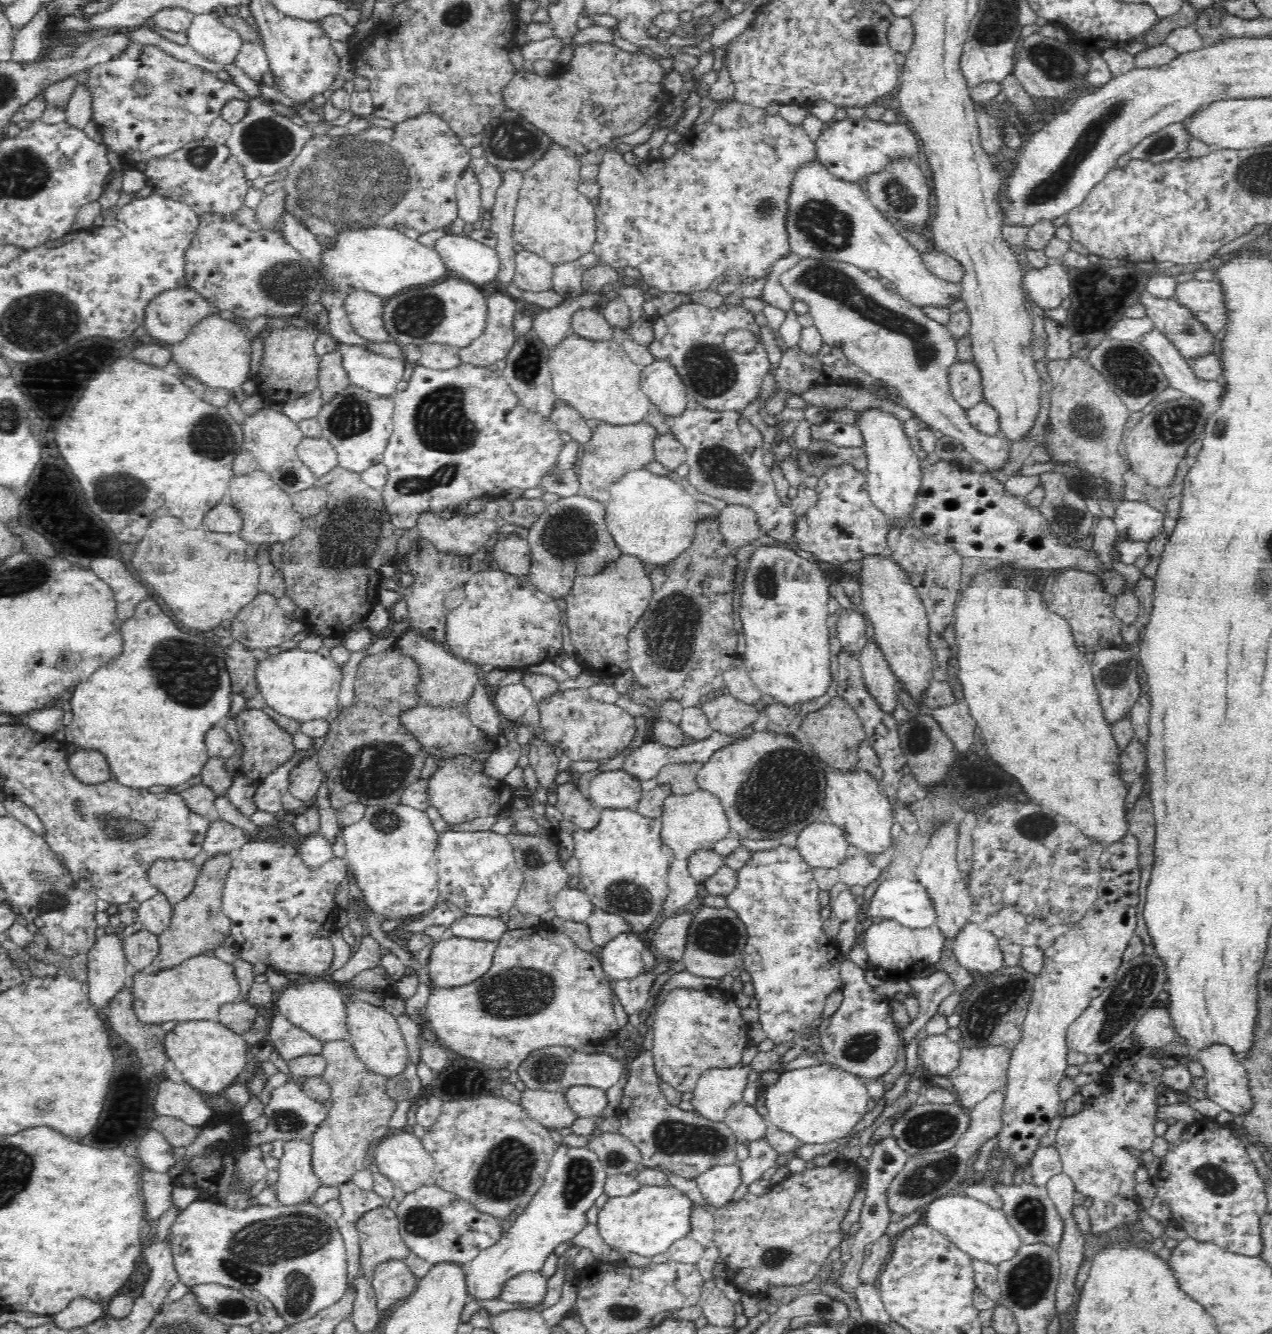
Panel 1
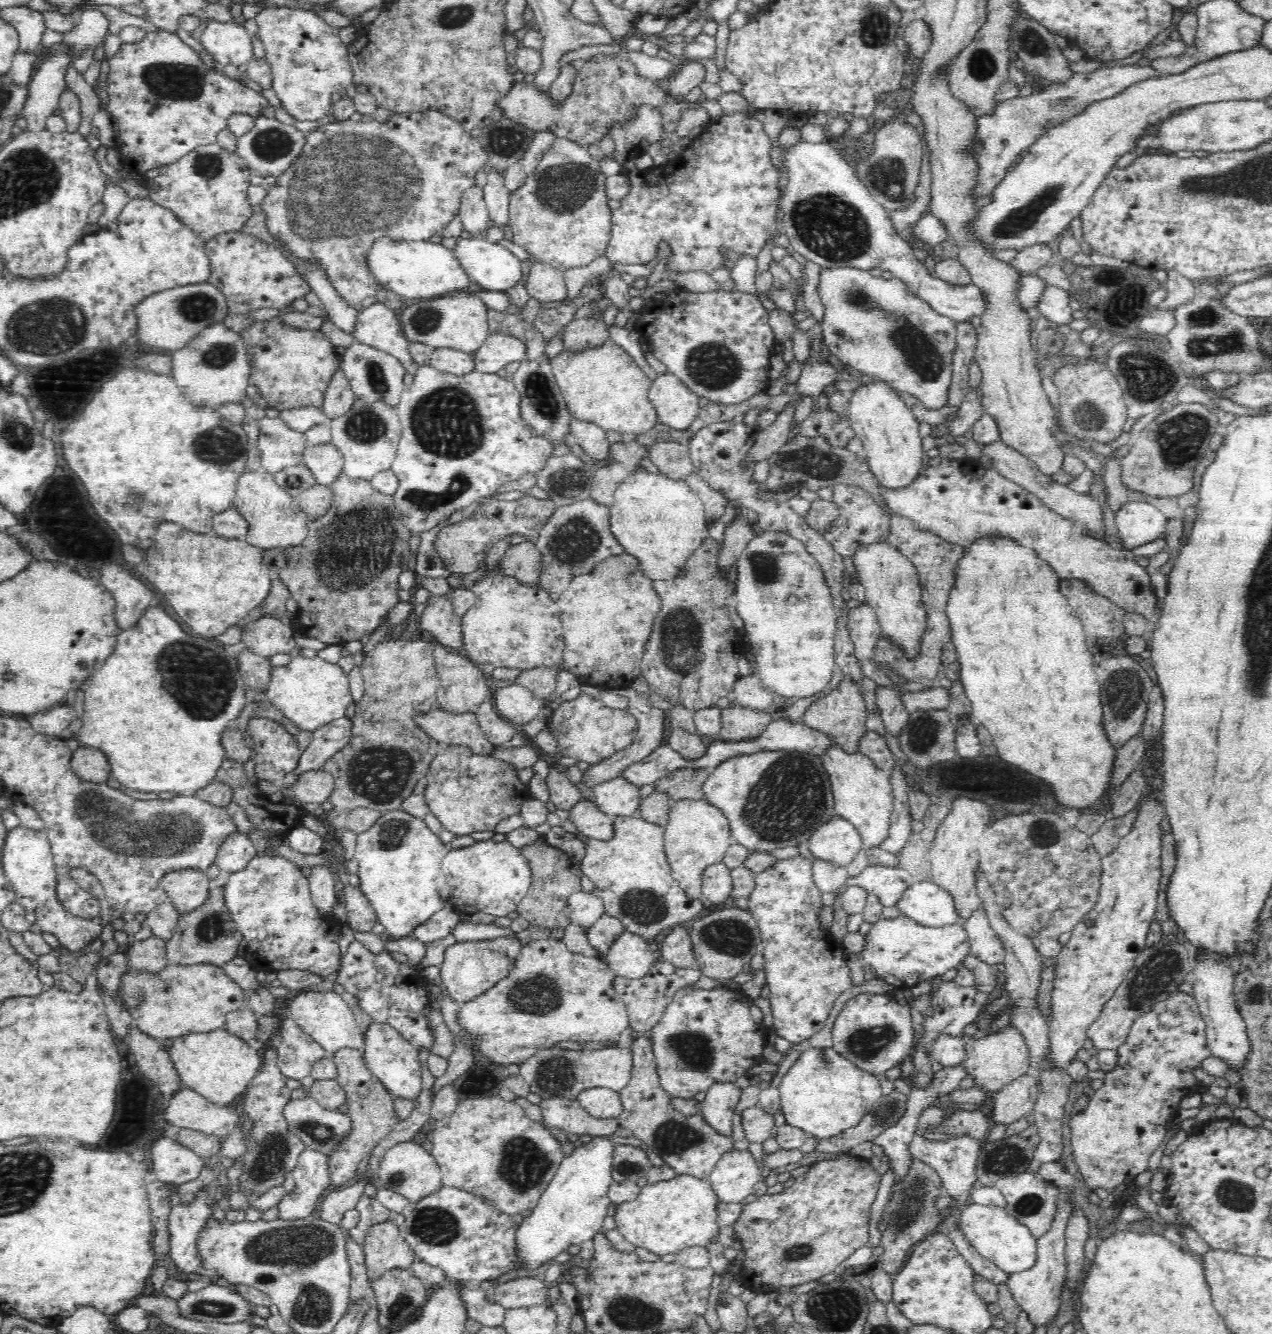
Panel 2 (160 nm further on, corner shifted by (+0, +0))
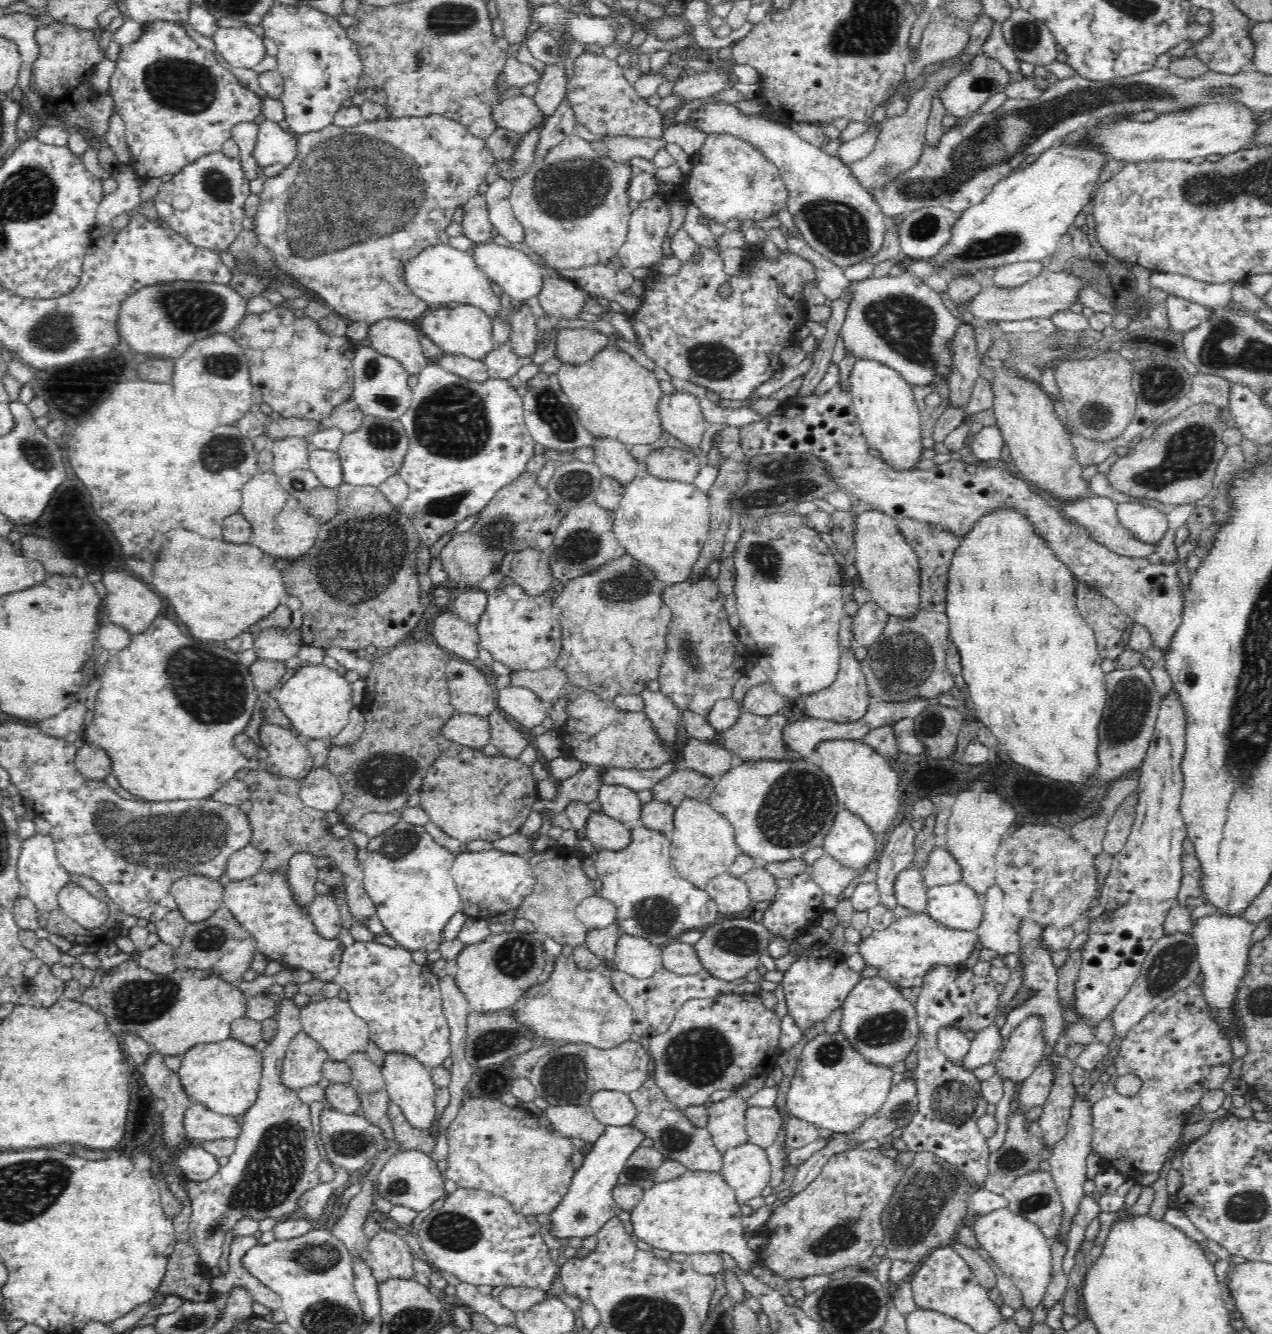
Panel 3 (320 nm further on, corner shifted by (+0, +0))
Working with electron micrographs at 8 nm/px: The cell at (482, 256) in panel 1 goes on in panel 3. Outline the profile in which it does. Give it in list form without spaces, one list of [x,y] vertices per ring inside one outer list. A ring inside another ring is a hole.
[[[488,241],[474,244],[469,253],[475,267],[483,272],[490,282],[500,286],[500,290],[506,292],[510,298],[525,301],[528,298],[537,296],[544,278],[544,271],[522,251],[515,250],[513,247],[498,246],[493,241]]]

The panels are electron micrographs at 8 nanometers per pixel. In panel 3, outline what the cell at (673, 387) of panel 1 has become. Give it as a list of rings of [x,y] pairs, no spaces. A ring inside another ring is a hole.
[[[684,390],[662,394],[658,401],[662,430],[675,436],[685,446],[694,448],[702,442],[706,422],[698,397]]]

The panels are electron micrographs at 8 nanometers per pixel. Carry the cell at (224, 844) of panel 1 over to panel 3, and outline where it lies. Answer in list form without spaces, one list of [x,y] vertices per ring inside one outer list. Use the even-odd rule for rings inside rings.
[[[251,843],[245,844],[226,859],[224,873],[232,881],[239,881],[252,876],[256,871],[262,869],[262,853]]]

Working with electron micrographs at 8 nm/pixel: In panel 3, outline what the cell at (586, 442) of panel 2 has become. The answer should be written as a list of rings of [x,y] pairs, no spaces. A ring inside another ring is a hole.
[[[593,436],[594,463],[601,474],[611,476],[626,486],[636,474],[640,474],[642,464],[629,453],[630,447],[612,437]]]

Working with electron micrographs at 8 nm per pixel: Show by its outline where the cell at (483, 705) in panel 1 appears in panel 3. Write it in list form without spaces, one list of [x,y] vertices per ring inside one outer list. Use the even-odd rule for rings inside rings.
[[[492,710],[485,719],[490,725],[491,744],[498,748],[500,754],[518,758],[524,748],[531,743],[531,740],[527,740],[518,728],[508,724],[498,710]]]

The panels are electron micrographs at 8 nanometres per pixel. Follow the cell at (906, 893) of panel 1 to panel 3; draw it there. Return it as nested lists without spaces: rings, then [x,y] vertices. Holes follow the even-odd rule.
[[[965,884],[926,887],[923,912],[948,928],[974,931],[982,914],[981,902]]]

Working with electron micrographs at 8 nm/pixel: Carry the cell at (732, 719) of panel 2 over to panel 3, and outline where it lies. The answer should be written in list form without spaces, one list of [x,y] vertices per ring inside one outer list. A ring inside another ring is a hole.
[[[743,710],[737,718],[731,728],[720,732],[723,746],[737,760],[796,759],[782,745],[782,728],[788,718],[779,712],[762,716]]]

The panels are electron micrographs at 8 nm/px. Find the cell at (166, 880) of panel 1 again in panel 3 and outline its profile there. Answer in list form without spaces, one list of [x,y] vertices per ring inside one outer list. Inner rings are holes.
[[[190,873],[178,877],[171,882],[169,893],[188,923],[204,920],[222,906],[222,884],[204,875]]]

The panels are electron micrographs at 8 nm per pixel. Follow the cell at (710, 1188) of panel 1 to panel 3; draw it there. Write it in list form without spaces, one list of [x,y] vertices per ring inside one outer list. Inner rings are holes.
[[[746,1142],[723,1154],[719,1174],[734,1191],[736,1203],[742,1206],[757,1196],[765,1195],[772,1171],[764,1149]]]

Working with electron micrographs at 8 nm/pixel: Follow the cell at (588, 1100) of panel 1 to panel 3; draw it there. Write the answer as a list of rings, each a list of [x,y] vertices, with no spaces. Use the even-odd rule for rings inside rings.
[[[599,1090],[587,1100],[594,1116],[606,1126],[628,1125],[635,1115],[634,1105],[627,1093]]]

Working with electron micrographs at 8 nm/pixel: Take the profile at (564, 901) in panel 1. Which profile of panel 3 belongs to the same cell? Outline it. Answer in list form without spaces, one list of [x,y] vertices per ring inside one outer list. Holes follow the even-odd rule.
[[[598,894],[583,898],[575,908],[577,919],[590,929],[604,928],[616,922],[615,906]]]

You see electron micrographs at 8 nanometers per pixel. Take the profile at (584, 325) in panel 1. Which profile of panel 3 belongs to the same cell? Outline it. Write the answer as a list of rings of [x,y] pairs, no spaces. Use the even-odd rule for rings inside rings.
[[[564,328],[556,333],[556,352],[562,362],[582,364],[610,344],[608,336],[592,328]]]

